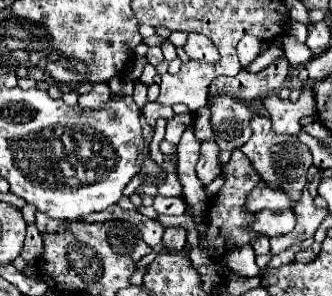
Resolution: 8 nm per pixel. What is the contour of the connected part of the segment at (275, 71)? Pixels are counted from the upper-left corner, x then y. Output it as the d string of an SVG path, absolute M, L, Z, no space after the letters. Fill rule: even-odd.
M282 56L282 58L276 58L270 66L266 66L260 72L242 70L236 76L220 76L212 80L208 100L214 100L212 96L226 94L226 96L232 96L234 100L248 104L256 98L266 96L268 92L280 92L280 88L288 78L288 72L290 72L290 62L286 56Z

